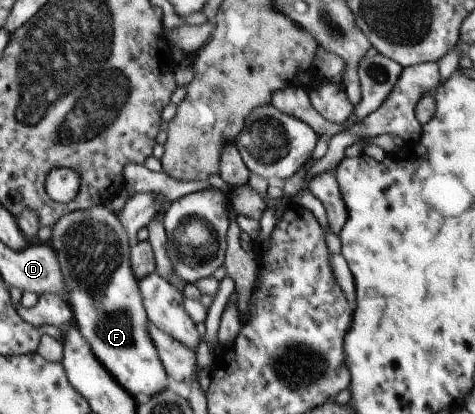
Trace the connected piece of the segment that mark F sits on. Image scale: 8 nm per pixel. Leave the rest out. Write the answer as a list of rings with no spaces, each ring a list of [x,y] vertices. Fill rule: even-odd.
[[[105,204],[90,205],[63,214],[51,226],[48,245],[55,252],[72,311],[72,324],[87,342],[92,354],[110,376],[134,397],[138,392],[152,396],[159,393],[169,381],[158,354],[148,334],[148,317],[142,304],[137,278],[133,275],[130,261],[128,237],[122,223]]]

